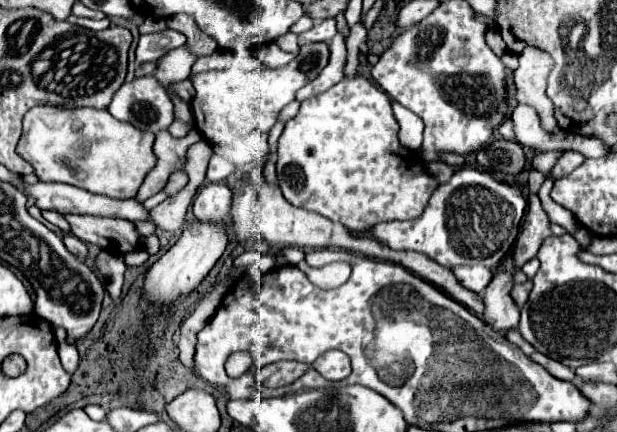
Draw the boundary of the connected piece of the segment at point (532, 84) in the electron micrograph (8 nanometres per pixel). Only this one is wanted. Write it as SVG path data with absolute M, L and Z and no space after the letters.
M529 46L519 56L519 68L515 72L515 86L517 86L517 102L533 106L541 118L543 130L551 134L557 122L553 118L551 100L545 96L549 70L551 70L549 54L537 50L535 46Z

